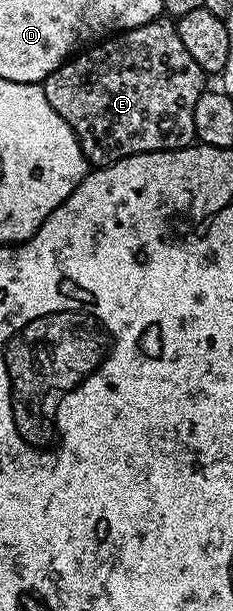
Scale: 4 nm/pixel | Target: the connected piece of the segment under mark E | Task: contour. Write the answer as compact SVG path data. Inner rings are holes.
M156 19L136 29L116 33L66 60L41 82L49 107L69 123L88 166L112 165L129 155L183 149L196 140L193 107L205 92L205 74L181 43L178 24Z

